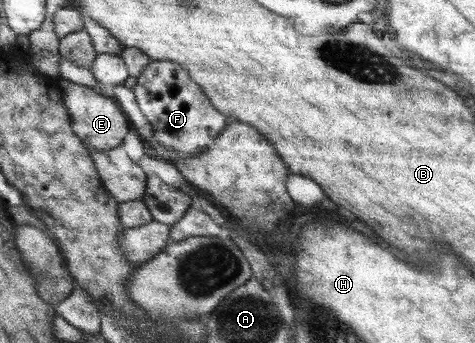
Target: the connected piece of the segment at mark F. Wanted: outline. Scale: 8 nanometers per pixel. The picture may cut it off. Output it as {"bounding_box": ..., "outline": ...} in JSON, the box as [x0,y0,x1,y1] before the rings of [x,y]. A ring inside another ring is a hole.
{"bounding_box":[132,60,231,152],"outline":[[[152,60],[137,77],[137,83],[132,87],[141,114],[149,120],[153,131],[153,140],[159,144],[171,147],[181,152],[196,152],[207,147],[231,121],[227,115],[211,105],[211,101],[201,90],[200,85],[190,80],[188,73],[177,62],[170,60]]]}

